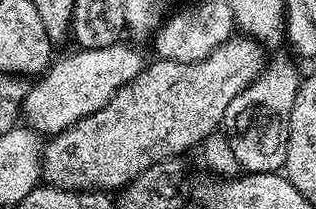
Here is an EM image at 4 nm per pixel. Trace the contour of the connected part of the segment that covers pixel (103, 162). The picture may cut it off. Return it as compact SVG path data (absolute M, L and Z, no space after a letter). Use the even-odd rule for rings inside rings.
M233 35L206 59L182 63L156 59L145 64L144 70L110 99L106 107L78 119L66 131L55 134L44 146L42 177L57 189L81 191L119 191L129 185L142 171L171 157L184 155L187 149L199 146L210 134L221 128L226 107L242 95L260 77L266 64L265 46L245 35Z

